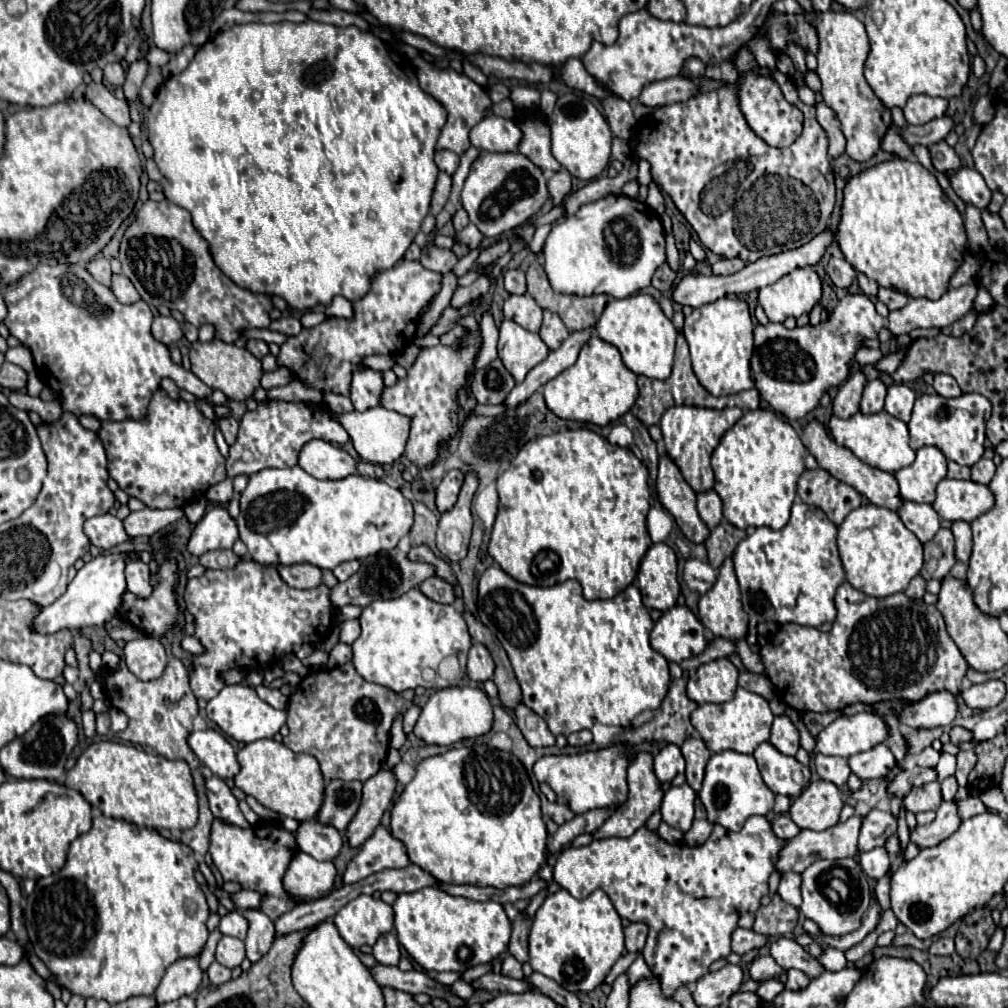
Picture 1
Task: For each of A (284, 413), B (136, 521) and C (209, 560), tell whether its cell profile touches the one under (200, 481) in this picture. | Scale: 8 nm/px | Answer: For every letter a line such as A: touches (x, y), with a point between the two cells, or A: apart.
A: touches (225, 468)
B: touches (164, 508)
C: apart

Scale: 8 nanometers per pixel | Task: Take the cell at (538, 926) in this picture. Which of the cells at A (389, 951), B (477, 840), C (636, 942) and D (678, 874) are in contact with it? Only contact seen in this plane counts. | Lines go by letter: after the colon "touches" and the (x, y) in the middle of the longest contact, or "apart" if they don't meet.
A: apart
B: apart
C: touches (624, 940)
D: touches (590, 893)

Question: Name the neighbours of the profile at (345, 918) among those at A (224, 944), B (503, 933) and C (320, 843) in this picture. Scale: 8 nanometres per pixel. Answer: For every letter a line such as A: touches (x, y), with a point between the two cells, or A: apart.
A: apart
B: touches (393, 916)
C: apart

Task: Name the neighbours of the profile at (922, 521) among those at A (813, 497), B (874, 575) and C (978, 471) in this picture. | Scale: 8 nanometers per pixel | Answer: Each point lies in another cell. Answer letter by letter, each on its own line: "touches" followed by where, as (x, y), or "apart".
A: apart
B: touches (908, 528)
C: apart

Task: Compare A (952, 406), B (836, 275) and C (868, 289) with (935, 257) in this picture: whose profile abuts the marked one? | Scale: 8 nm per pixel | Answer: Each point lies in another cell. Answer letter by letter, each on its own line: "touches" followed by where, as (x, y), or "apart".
A: apart
B: touches (849, 263)
C: touches (869, 278)

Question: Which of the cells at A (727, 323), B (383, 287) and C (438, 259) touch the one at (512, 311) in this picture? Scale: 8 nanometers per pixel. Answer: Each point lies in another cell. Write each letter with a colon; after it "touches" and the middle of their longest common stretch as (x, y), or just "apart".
A: apart
B: apart
C: apart

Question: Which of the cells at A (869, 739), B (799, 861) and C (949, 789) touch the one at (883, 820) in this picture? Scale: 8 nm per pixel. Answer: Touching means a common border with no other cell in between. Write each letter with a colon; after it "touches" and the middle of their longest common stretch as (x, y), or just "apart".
A: apart
B: touches (858, 835)
C: apart

